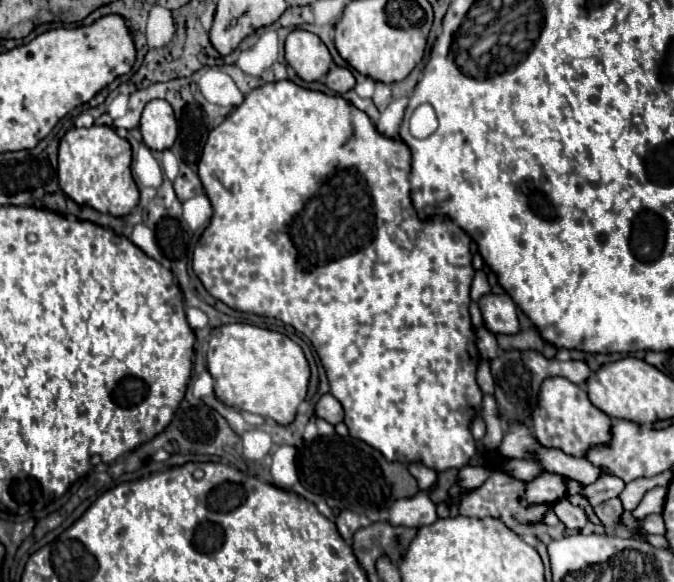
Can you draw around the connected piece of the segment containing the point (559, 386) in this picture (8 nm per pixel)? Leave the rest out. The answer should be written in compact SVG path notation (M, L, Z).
M551 376L541 384L539 400L531 414L531 426L543 446L561 448L565 454L575 458L585 456L587 448L609 442L611 438L611 418L587 400L587 392L579 384L573 384L561 376Z

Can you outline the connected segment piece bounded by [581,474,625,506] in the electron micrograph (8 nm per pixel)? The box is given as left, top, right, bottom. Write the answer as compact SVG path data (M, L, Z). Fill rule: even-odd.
M601 474L599 480L593 482L591 486L587 486L587 490L583 488L581 494L587 496L587 500L589 500L593 506L597 506L599 502L603 502L603 500L607 500L607 498L619 496L619 494L623 492L623 488L625 488L625 482L623 482L623 480L619 480L619 478L615 478L615 476L609 476L609 474Z

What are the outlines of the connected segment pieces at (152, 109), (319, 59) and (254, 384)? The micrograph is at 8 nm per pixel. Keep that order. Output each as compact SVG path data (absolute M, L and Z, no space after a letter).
M151 100L147 102L141 126L143 142L151 150L167 150L177 140L177 120L173 114L173 108L167 100Z
M303 28L293 30L285 40L285 58L305 82L321 80L333 62L323 40Z
M225 324L211 330L207 348L207 370L215 378L215 394L227 406L291 424L297 406L305 400L309 364L299 344L289 336L251 324Z

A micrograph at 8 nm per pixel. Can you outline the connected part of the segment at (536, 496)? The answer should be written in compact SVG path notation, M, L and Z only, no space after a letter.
M539 472L533 480L525 482L525 494L523 494L523 504L549 504L553 506L555 502L563 500L567 496L567 480L561 474L553 472Z

